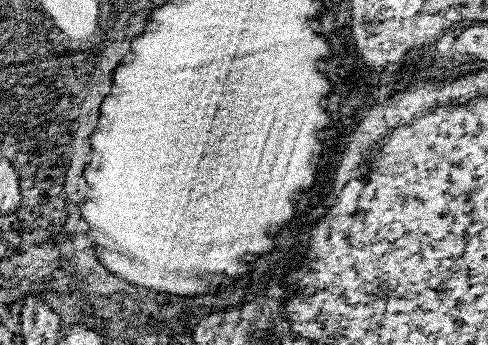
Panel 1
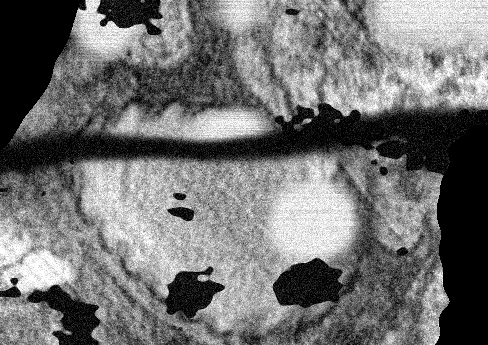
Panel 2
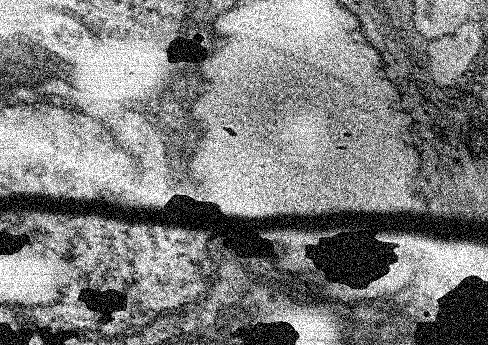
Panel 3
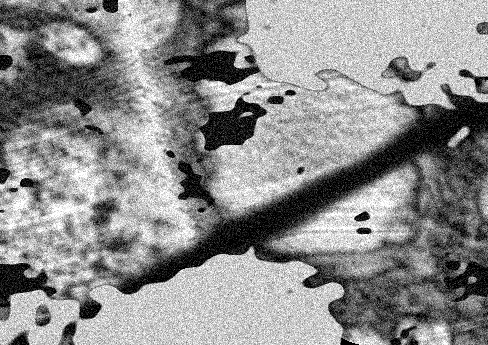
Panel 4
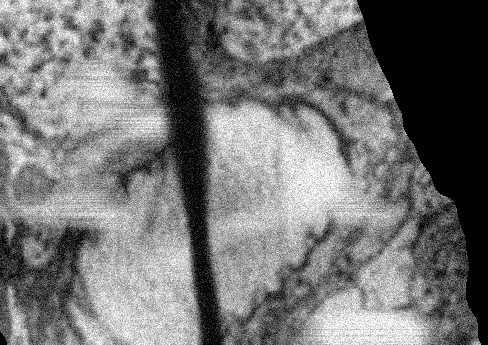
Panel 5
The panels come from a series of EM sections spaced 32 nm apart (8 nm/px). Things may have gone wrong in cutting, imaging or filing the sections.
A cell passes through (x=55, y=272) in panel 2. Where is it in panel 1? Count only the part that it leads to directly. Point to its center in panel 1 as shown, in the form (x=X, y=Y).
(x=73, y=7)

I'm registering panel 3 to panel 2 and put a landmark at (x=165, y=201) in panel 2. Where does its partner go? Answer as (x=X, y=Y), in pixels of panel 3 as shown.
(x=340, y=125)

